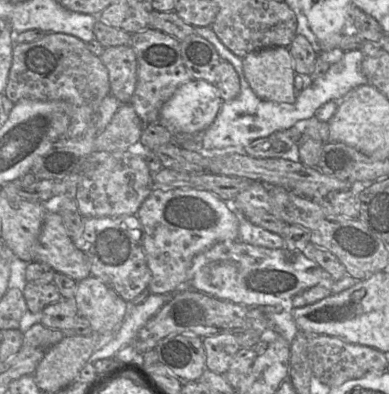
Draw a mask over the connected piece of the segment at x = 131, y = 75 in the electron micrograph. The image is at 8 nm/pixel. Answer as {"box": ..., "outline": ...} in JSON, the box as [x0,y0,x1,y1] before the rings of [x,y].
{"box":[99,46,137,103],"outline":[[[131,46],[105,48],[99,57],[109,74],[111,94],[121,103],[130,103],[137,83],[137,58]]]}

